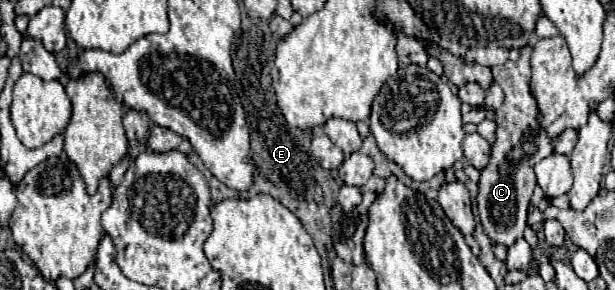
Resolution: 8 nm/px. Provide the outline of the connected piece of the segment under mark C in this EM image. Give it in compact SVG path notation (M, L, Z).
M526 44L520 48L520 58L516 62L508 60L506 64L492 68L492 78L502 86L506 98L496 112L496 144L492 146L492 158L488 166L482 170L476 202L482 228L486 230L486 236L490 238L490 242L494 242L494 246L512 246L518 238L522 238L528 220L530 196L536 186L534 164L554 152L552 140L540 126L536 100L530 90L530 52L532 44Z

